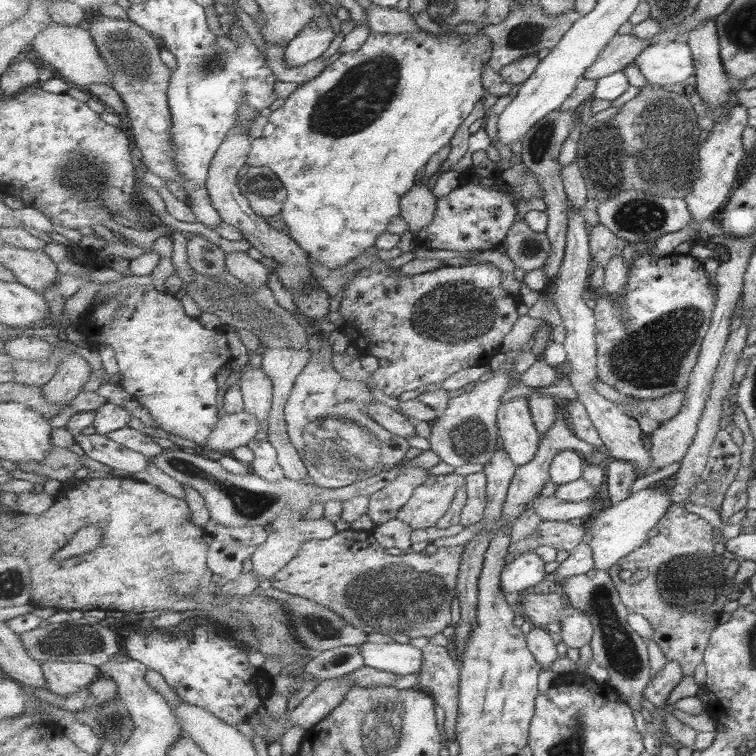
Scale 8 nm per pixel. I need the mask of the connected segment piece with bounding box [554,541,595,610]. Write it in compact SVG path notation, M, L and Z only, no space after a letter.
M583 541L579 546L576 546L575 550L572 550L568 557L560 563L554 574L558 592L562 594L563 602L565 602L565 608L572 609L571 599L566 592L563 592L561 584L566 579L586 574L593 568L595 568L594 552L587 541Z

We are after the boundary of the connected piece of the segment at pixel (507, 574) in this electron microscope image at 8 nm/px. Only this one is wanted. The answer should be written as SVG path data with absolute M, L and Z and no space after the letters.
M529 549L515 556L502 573L503 591L506 592L506 597L513 601L518 592L539 584L547 576L545 566L547 562L535 549Z

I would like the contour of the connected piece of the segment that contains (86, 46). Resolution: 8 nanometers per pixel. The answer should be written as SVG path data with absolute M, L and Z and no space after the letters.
M53 22L49 28L35 38L32 50L43 64L53 66L70 85L81 90L86 91L91 84L111 85L113 82L115 71L111 71L109 63L101 57L98 44L94 42L94 36L91 35L90 30Z

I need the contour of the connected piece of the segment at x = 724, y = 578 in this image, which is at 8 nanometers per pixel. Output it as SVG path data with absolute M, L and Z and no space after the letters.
M672 504L657 524L658 533L645 545L623 557L610 570L610 576L629 612L651 618L655 628L654 641L661 646L668 660L680 664L683 676L693 676L695 668L704 662L711 635L719 626L723 606L731 601L729 594L735 591L733 578L739 573L739 562L720 558L721 547L715 542L715 526L699 514L687 512L682 505Z

